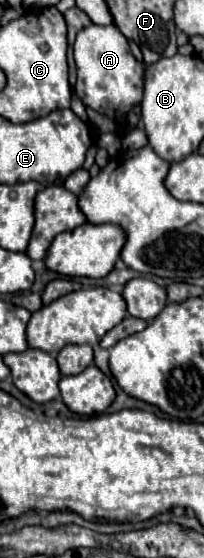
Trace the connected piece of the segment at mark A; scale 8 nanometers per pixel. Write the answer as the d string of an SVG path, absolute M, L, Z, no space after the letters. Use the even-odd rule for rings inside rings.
M90 25L78 31L74 43L74 61L78 69L76 95L86 107L110 119L122 119L132 105L140 103L144 95L144 65L134 59L128 39L120 35L116 25Z

